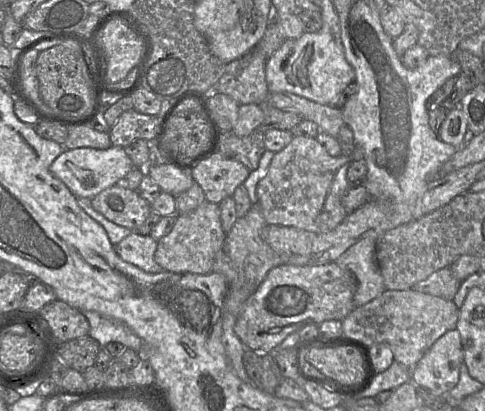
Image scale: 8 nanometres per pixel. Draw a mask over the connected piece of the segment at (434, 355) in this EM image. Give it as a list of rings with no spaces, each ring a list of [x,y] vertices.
[[[457,329],[446,332],[423,355],[411,373],[411,381],[434,395],[447,395],[459,380],[463,348]]]

